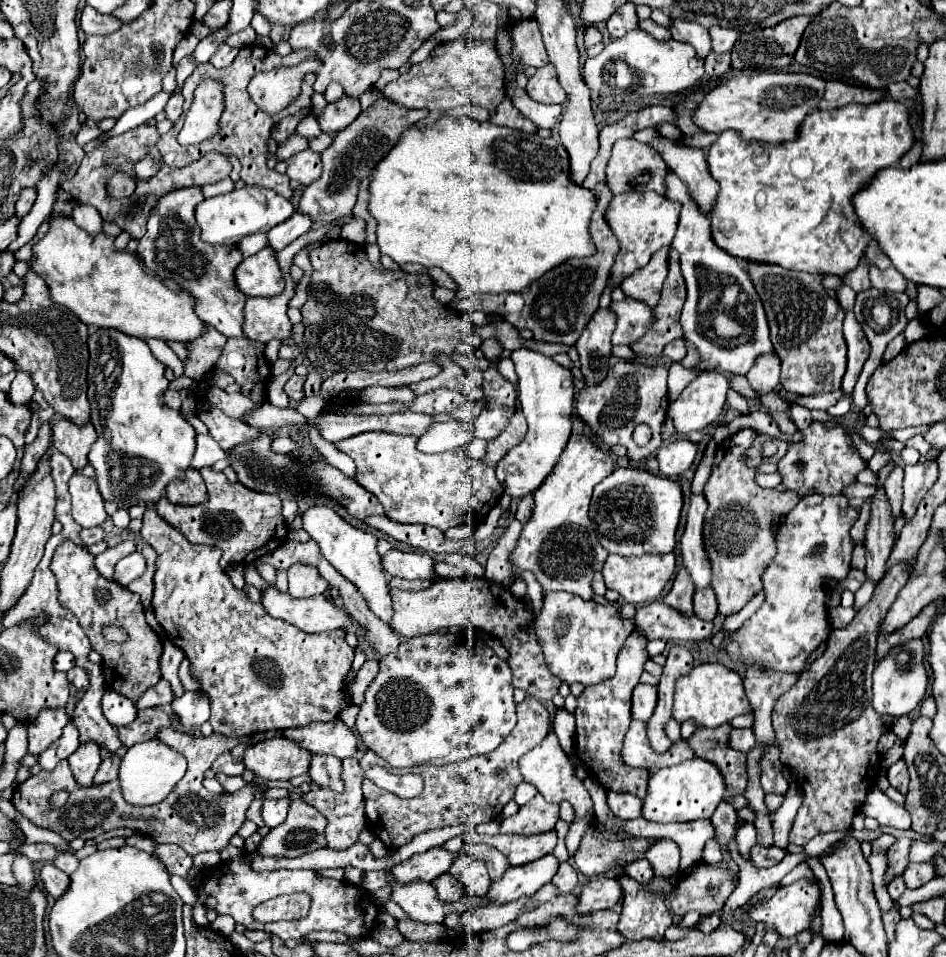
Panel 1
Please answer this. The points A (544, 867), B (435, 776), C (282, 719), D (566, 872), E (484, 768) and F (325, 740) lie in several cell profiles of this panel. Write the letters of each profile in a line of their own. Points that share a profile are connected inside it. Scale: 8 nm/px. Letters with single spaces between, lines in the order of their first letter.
A
B E
C
D
F

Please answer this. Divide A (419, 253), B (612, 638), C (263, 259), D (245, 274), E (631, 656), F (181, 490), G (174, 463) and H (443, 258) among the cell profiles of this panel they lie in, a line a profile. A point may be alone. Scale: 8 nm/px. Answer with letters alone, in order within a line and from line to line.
A H
B
C D
E
F
G

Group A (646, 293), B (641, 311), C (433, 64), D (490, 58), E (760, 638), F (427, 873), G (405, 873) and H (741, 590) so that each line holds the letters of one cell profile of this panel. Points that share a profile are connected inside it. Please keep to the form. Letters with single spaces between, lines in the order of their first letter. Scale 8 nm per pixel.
A
B
C D
E
F G
H

